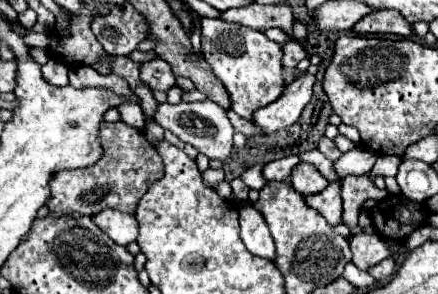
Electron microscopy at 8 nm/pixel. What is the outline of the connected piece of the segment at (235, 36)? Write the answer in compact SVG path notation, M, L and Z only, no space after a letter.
M203 19L201 21L201 51L205 61L211 65L215 75L221 79L223 87L229 93L231 109L249 119L255 109L273 103L281 95L283 65L281 65L281 45L267 39L265 33L253 31L237 23L225 23L221 19Z

